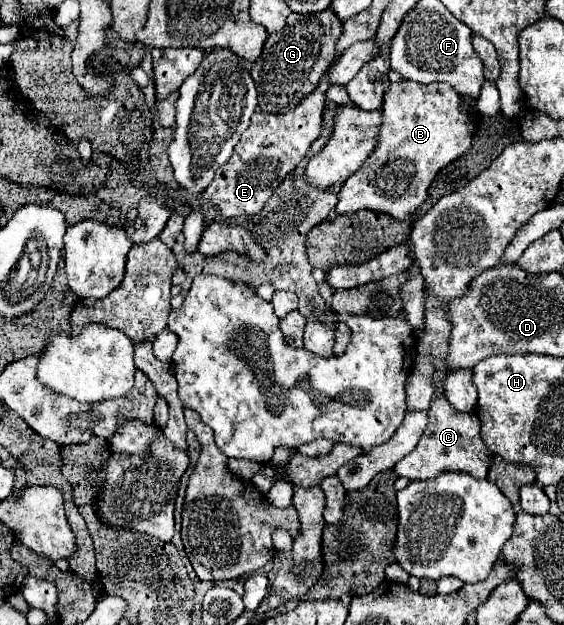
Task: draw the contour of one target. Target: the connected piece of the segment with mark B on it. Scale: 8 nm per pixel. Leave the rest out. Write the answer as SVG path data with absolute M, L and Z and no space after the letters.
M392 83L384 99L380 143L362 169L342 185L336 213L350 215L360 209L372 209L396 221L412 221L412 215L416 215L426 201L428 187L438 171L470 149L472 133L474 125L470 117L460 111L460 95L448 83Z

